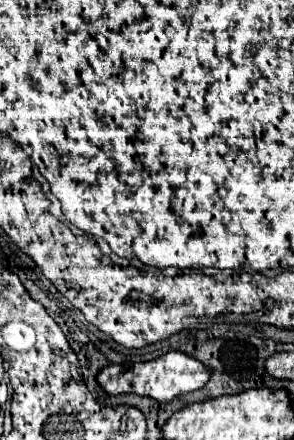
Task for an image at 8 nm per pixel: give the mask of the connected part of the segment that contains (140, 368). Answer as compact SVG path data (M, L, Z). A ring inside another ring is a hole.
M172 350L172 352L168 352L168 354L164 354L156 360L134 364L130 368L122 368L122 366L116 366L116 364L106 366L106 368L100 370L96 380L110 396L134 392L138 396L150 396L158 402L170 402L174 396L182 396L182 394L200 390L208 382L210 374L212 374L212 370L208 366L204 366L202 362L198 362L196 358L192 358L184 352Z

